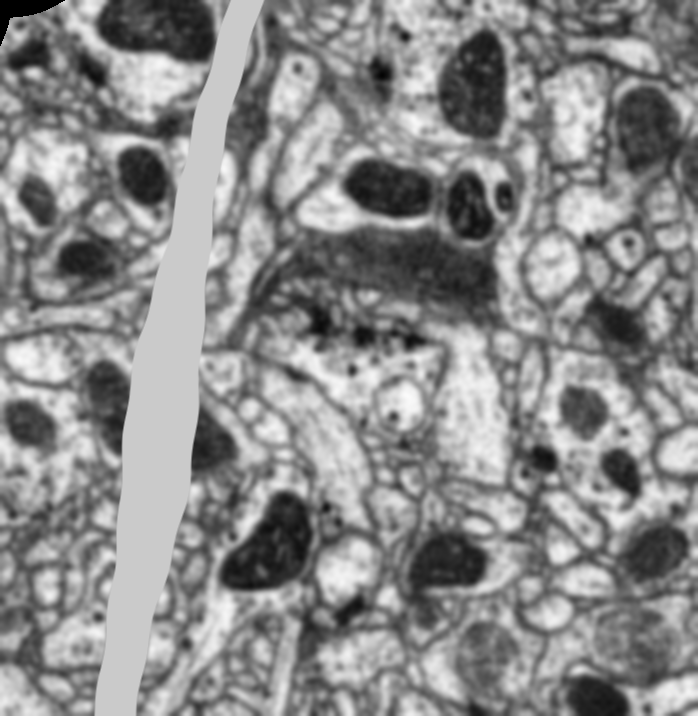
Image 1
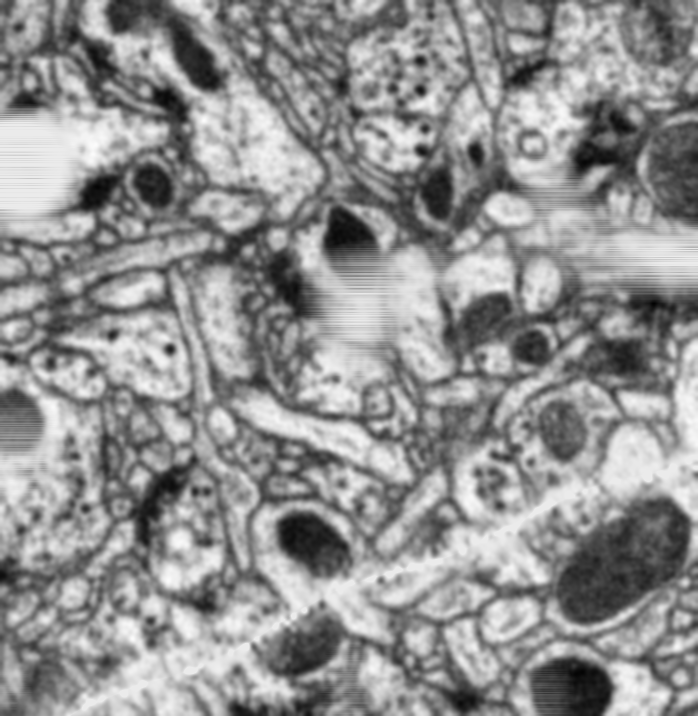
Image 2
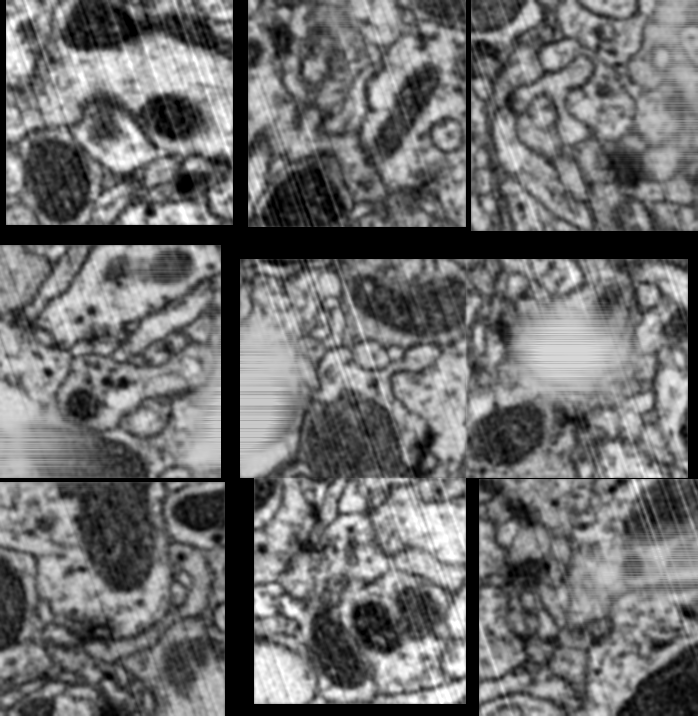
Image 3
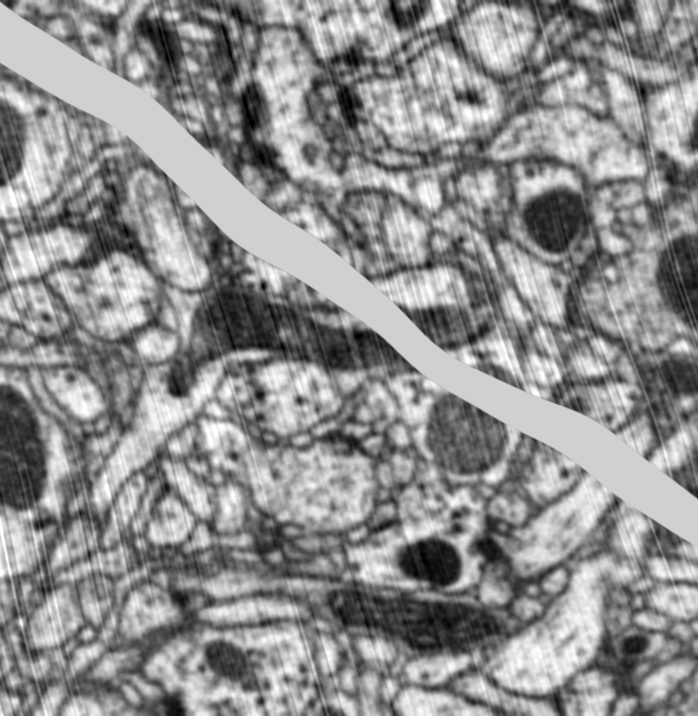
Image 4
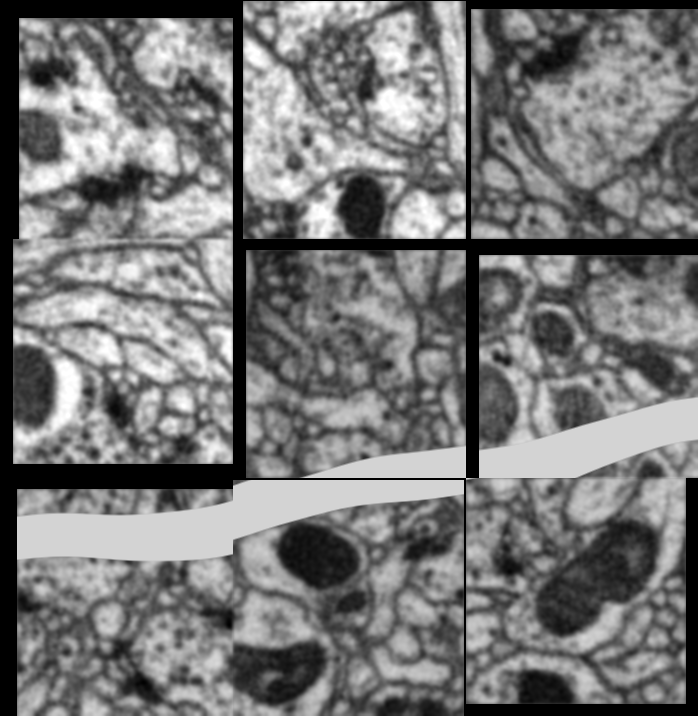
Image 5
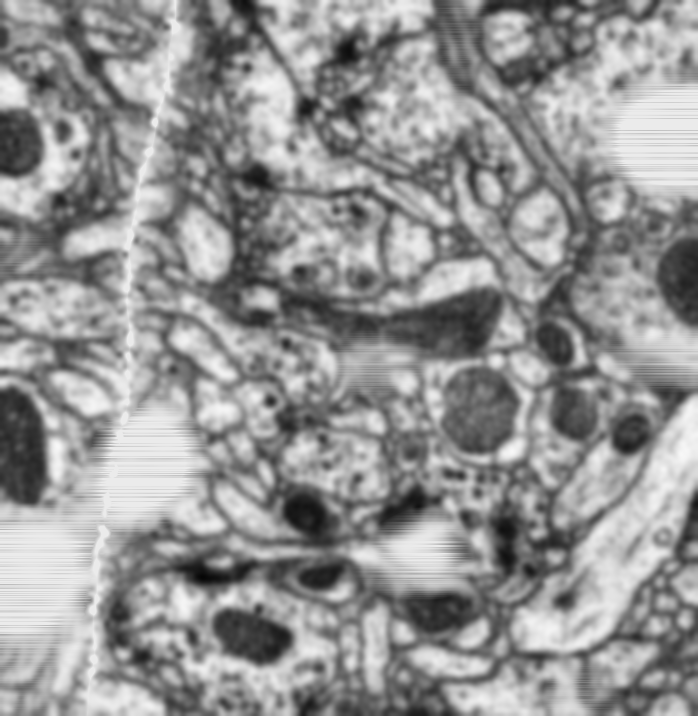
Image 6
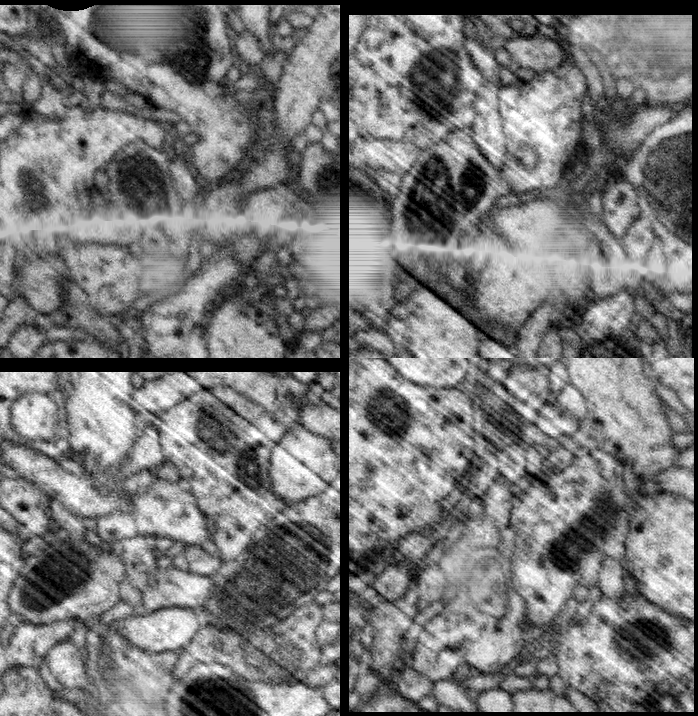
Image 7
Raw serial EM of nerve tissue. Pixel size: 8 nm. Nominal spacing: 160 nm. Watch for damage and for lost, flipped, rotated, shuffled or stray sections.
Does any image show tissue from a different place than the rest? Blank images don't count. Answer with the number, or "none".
3

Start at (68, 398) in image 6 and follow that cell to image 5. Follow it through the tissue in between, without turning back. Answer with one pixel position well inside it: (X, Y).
(94, 345)

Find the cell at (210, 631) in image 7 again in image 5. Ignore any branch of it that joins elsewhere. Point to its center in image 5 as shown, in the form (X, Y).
(642, 618)

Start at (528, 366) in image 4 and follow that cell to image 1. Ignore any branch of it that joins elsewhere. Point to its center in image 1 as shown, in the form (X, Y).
(507, 344)

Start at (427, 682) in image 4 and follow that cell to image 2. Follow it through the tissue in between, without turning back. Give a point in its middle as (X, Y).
(507, 619)

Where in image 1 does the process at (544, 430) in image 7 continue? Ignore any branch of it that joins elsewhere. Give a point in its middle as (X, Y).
(272, 429)

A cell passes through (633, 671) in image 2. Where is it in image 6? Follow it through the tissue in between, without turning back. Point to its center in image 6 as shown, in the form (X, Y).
(546, 694)

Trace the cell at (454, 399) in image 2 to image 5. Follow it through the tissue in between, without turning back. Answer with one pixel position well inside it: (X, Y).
(433, 365)

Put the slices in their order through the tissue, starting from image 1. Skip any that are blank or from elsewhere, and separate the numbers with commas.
1, 7, 2, 5, 6, 4

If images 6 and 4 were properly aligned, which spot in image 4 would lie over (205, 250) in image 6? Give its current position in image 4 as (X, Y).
(191, 277)

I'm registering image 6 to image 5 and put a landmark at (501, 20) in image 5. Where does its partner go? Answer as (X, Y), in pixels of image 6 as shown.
(501, 31)

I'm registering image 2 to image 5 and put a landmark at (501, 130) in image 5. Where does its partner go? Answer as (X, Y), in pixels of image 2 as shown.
(491, 157)

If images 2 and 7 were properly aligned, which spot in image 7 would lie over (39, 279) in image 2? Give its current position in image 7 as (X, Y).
(47, 279)

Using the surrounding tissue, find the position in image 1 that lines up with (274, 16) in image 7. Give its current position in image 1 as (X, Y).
(308, 14)

